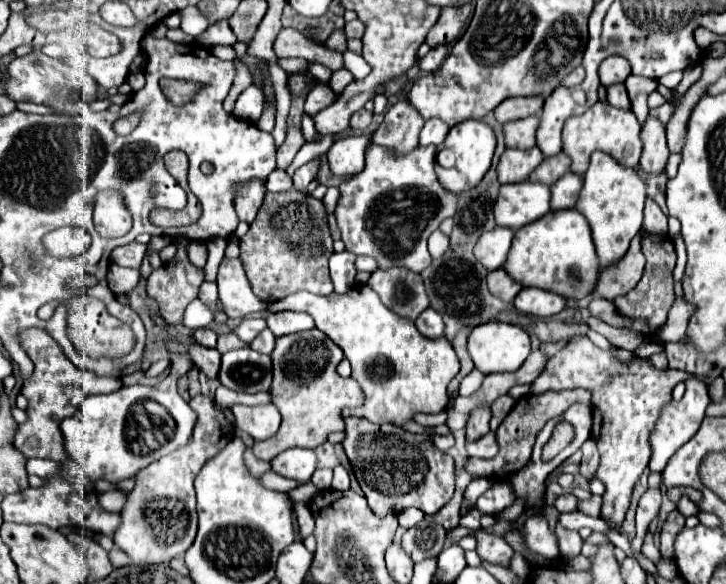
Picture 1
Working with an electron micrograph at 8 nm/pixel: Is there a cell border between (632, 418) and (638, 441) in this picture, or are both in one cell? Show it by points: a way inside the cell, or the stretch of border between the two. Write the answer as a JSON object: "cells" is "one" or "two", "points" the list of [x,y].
{"cells":"one","points":[[642,436]]}

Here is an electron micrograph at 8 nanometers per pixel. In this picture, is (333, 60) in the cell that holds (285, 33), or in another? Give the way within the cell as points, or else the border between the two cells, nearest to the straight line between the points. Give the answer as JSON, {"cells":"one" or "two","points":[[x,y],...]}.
{"cells":"one","points":[[310,47]]}

